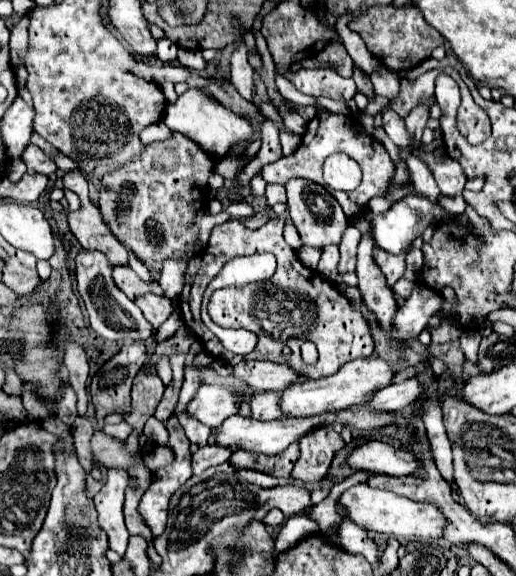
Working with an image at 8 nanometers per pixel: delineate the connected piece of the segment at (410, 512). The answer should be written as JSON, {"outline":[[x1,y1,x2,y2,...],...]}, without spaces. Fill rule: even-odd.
{"outline":[[366,483,346,489,340,495,338,503,346,509,346,515,350,521,354,521,358,527,372,533,388,533,396,539,412,539,412,541,432,541,442,537,444,517,438,513,434,505,428,505,428,503,416,503,390,491,372,489]]}

